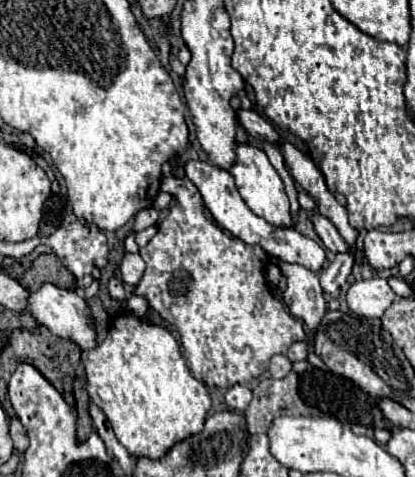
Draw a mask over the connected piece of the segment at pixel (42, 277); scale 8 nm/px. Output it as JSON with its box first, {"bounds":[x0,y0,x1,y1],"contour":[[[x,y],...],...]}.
{"bounds":[29,254,75,290],"contour":[[[41,254],[33,262],[31,272],[33,272],[35,284],[29,290],[35,290],[45,282],[51,282],[51,284],[55,284],[59,288],[67,288],[67,290],[75,288],[75,276],[61,264],[61,260],[55,254]]]}

